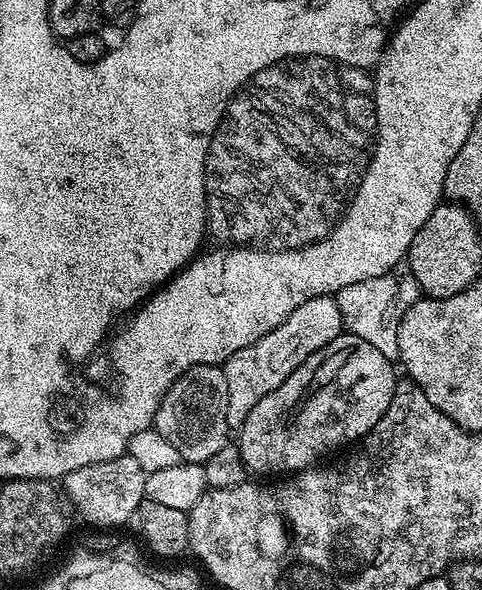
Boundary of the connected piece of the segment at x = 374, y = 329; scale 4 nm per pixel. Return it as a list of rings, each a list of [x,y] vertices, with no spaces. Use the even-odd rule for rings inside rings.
[[[402,263],[396,269],[375,279],[363,279],[363,283],[351,283],[335,294],[335,300],[341,312],[341,324],[348,332],[359,335],[375,351],[387,355],[387,359],[396,362],[399,358],[399,323],[403,315],[419,299],[419,290],[415,275],[411,275],[408,264]]]

